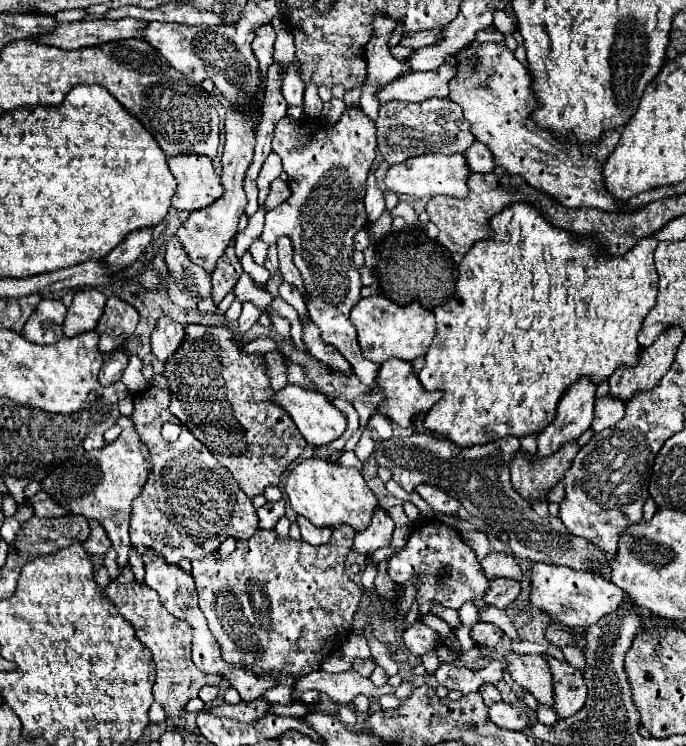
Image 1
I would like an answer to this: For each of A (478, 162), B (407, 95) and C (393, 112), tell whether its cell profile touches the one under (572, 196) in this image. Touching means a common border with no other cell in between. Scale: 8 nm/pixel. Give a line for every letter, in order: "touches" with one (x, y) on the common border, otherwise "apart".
A: touches (488, 149)
B: touches (453, 77)
C: touches (463, 116)

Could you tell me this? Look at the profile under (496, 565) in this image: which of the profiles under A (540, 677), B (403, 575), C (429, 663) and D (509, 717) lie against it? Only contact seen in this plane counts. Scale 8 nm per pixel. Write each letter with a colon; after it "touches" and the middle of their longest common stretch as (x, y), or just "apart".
A: apart
B: touches (483, 572)
C: apart
D: apart

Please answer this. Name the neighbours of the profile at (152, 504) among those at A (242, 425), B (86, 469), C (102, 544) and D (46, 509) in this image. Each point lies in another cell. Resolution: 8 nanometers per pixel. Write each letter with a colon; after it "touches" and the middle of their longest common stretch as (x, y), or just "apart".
A: touches (206, 447)
B: touches (144, 484)
C: apart
D: apart

